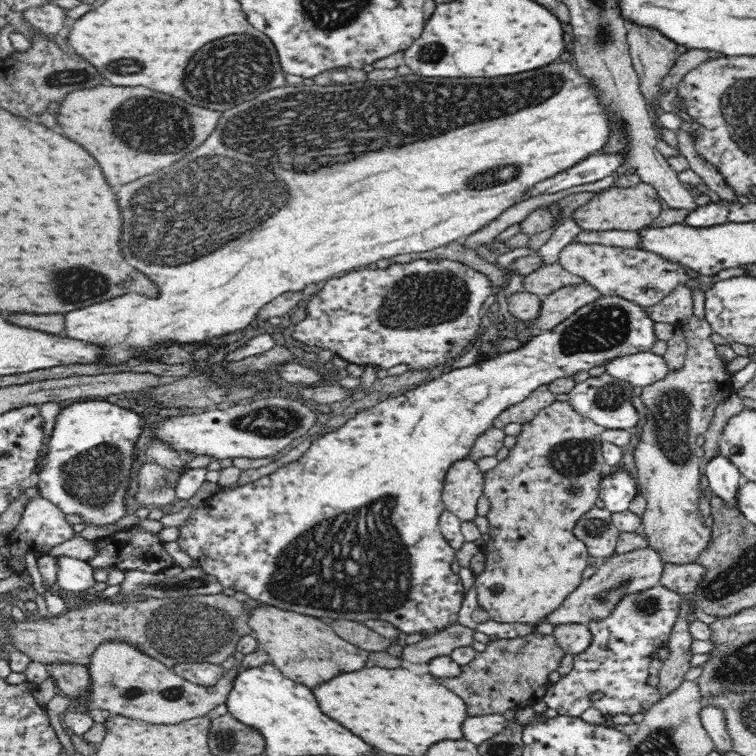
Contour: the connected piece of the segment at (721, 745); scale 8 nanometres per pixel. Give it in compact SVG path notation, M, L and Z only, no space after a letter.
M706 703L698 711L701 725L718 750L732 750L732 741L725 724L724 709L720 705Z

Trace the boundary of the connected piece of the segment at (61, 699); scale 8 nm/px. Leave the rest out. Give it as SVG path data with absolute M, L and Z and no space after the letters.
M106 639L99 642L90 660L85 664L89 676L89 687L83 695L71 697L67 694L55 694L45 706L49 716L58 713L66 713L68 706L74 702L77 709L84 711L106 710L110 715L122 715L134 720L148 722L155 725L169 725L203 717L214 710L216 706L224 703L228 691L231 689L231 680L240 667L260 666L262 663L270 663L270 655L264 647L258 646L256 650L245 654L241 664L237 664L232 670L225 671L223 677L212 686L200 686L178 676L171 668L168 668L158 659L143 653L122 639Z

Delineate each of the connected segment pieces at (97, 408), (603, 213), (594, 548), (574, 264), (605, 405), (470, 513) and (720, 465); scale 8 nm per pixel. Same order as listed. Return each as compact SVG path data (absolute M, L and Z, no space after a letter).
M78 400L62 408L46 442L46 452L35 464L32 483L38 495L54 504L60 513L79 516L85 527L114 528L118 522L129 516L126 496L132 482L131 472L134 470L134 446L145 426L147 425L143 413L104 400Z
M644 182L634 187L620 188L612 186L594 196L590 202L582 203L567 218L588 232L606 231L640 231L649 225L663 210L664 203L660 200L655 188Z
M596 507L584 514L574 530L576 539L586 545L589 556L597 560L615 555L620 534L611 522L611 513Z
M574 240L562 248L557 262L570 274L583 278L600 295L624 297L644 308L662 302L678 284L686 284L691 290L694 289L694 283L688 279L679 263L644 248L634 250Z
M606 373L598 377L588 377L581 383L576 383L568 394L567 400L573 409L581 414L584 418L589 418L598 426L605 429L632 429L635 424L638 424L638 415L630 403L631 386L623 384L615 380Z
M472 459L453 462L446 471L441 494L445 510L460 520L474 520L478 500L483 495L483 472Z
M720 450L709 458L703 465L704 475L707 476L712 492L729 504L736 505L736 490L742 482L742 476L738 467L722 454Z

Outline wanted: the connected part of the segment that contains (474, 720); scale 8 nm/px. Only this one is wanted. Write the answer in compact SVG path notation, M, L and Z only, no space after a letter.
M502 714L467 716L461 722L460 728L464 739L472 744L479 745L500 732L507 726L507 722Z

